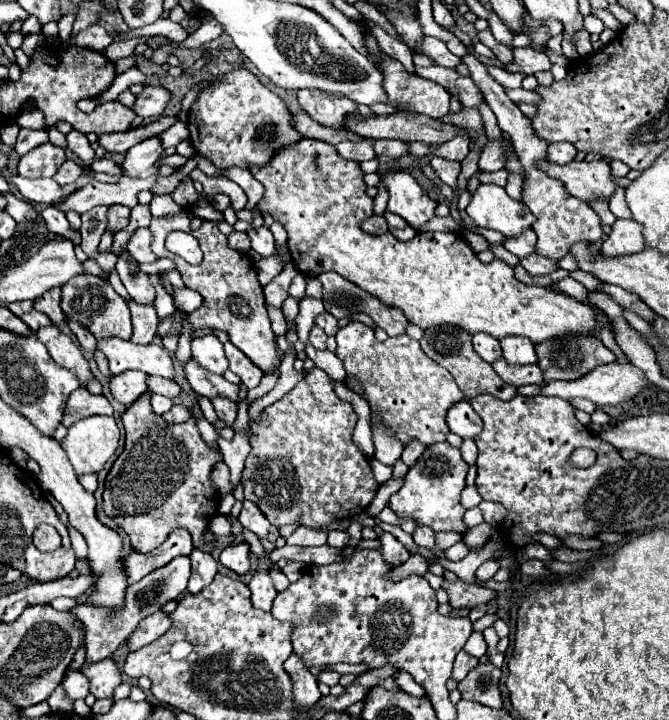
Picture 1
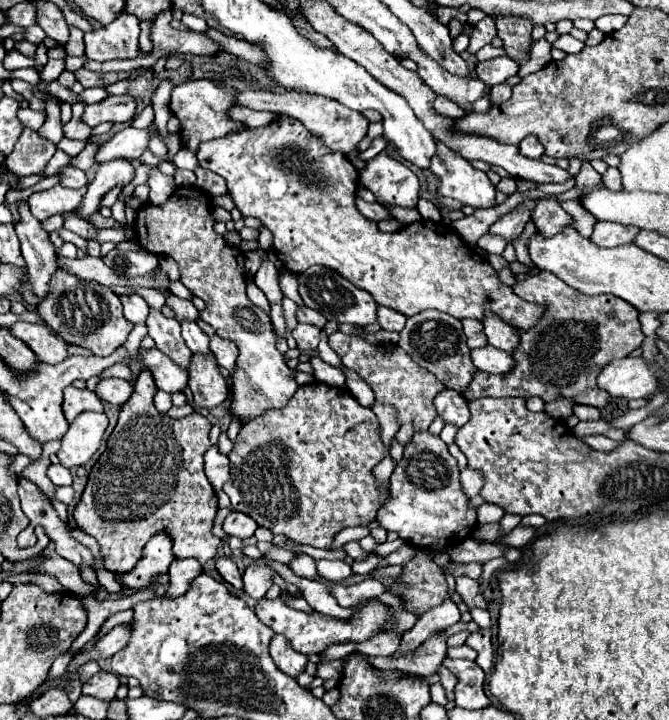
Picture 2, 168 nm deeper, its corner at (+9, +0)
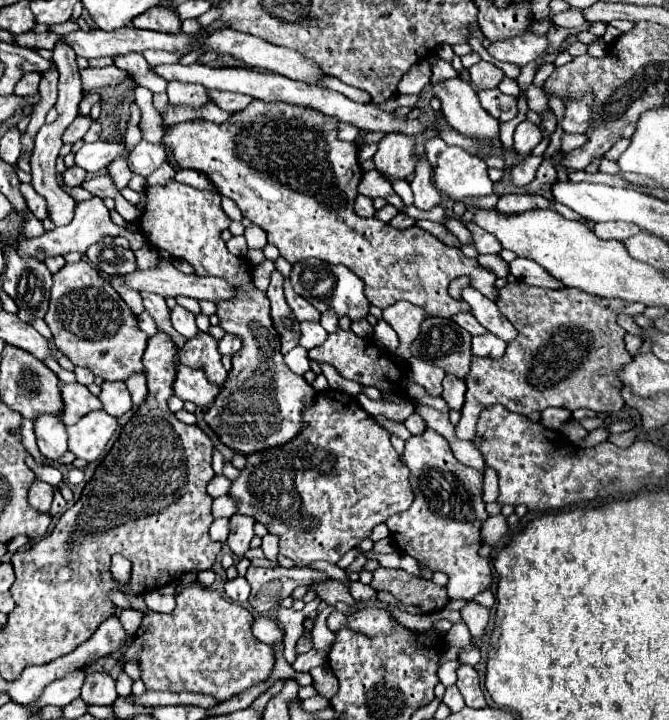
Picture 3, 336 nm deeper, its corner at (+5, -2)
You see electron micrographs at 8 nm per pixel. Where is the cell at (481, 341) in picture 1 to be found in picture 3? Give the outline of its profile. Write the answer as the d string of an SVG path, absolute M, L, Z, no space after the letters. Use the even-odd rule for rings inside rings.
M459 312L459 314L451 316L451 320L453 320L455 324L459 324L461 328L465 328L471 336L479 336L479 334L487 332L487 330L485 330L477 320L475 320L475 316L473 316L471 312Z

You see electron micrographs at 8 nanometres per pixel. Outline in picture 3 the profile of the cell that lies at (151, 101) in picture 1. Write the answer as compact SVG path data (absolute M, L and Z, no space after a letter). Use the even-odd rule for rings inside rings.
M77 116L63 132L63 144L75 144L77 140L81 140L87 128L91 126L91 122L93 122L91 116Z

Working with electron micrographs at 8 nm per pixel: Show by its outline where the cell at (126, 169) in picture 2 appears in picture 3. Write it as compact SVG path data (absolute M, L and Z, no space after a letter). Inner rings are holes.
M93 198L93 200L87 200L87 202L79 202L77 204L77 212L75 212L75 218L69 226L59 226L59 228L53 228L49 232L45 232L43 236L39 238L33 238L33 240L27 240L27 242L19 242L19 256L21 258L35 258L39 262L45 262L49 256L65 256L67 252L79 252L79 254L85 254L87 252L87 246L99 242L99 238L103 236L122 236L129 240L131 250L135 251L141 248L147 243L145 236L139 232L133 232L129 230L123 230L119 226L115 226L109 218L109 210L105 210L105 204L101 198Z

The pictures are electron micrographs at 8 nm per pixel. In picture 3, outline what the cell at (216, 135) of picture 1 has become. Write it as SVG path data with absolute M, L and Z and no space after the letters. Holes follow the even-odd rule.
M171 80L167 84L167 96L171 104L183 104L183 106L191 106L191 108L199 108L207 102L211 102L207 98L207 90L199 84L185 84L179 80Z

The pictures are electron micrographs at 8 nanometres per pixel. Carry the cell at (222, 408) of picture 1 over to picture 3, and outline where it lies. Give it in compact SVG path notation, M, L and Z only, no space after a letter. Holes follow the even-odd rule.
M199 332L185 342L185 346L179 350L179 362L203 370L207 378L211 378L211 382L215 382L217 386L223 386L223 382L227 380L227 370L221 364L217 340L207 332Z

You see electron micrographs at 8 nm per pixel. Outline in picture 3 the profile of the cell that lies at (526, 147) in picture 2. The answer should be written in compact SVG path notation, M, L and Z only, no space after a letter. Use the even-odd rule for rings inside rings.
M523 120L523 122L517 124L513 138L515 138L513 148L515 148L517 152L521 152L521 154L527 154L527 152L531 152L531 150L539 144L539 140L543 138L543 132L541 132L539 126L535 126L533 122Z

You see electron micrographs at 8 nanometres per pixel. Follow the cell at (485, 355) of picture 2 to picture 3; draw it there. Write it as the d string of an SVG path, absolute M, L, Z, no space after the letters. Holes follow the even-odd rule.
M487 332L473 338L473 354L475 356L489 356L489 358L501 358L505 352L505 342L497 338L495 334Z

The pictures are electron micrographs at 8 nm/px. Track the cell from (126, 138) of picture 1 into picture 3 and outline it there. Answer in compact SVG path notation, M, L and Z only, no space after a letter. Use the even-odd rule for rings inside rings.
M73 166L73 168L65 170L65 174L63 174L63 182L65 182L67 186L81 186L83 180L85 180L85 174L87 174L87 172L85 172L83 168Z

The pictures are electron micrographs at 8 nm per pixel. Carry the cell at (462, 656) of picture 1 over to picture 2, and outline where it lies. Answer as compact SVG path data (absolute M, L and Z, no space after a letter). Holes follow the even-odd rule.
M443 664L439 666L439 670L437 670L437 674L439 674L439 682L447 688L447 698L449 700L453 700L453 688L455 688L455 684L457 684L457 680L455 680L455 674L453 672L449 672Z

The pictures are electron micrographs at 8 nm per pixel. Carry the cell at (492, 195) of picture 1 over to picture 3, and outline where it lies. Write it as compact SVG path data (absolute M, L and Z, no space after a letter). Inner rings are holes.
M439 136L427 140L425 144L425 154L429 164L433 166L433 178L435 178L435 186L445 192L447 196L451 196L453 200L461 200L461 198L481 198L487 194L493 194L493 182L487 176L487 164L483 158L469 154L467 150L459 148L459 146L447 146Z

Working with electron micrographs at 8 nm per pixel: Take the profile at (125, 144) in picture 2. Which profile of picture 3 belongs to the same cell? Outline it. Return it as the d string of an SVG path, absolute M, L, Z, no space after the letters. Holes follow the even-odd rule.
M93 142L83 144L83 148L75 154L75 164L81 166L85 172L99 172L107 168L121 152L125 150L123 142Z

